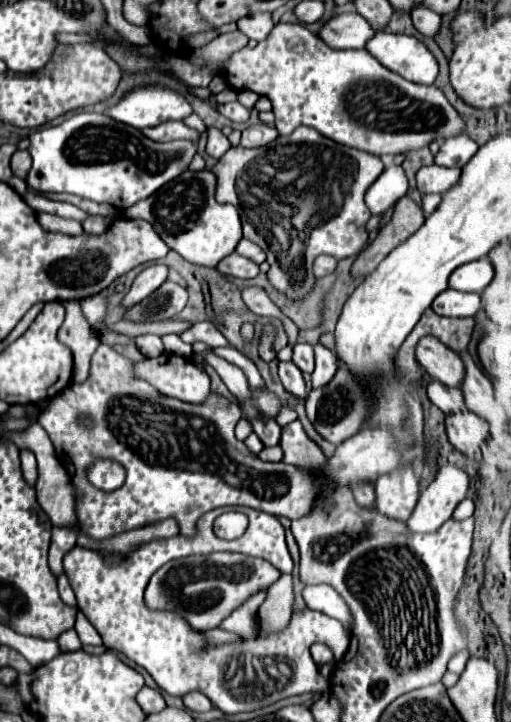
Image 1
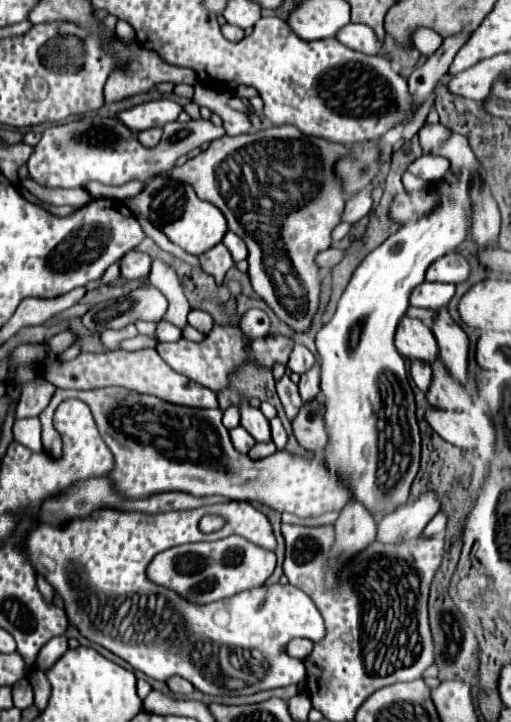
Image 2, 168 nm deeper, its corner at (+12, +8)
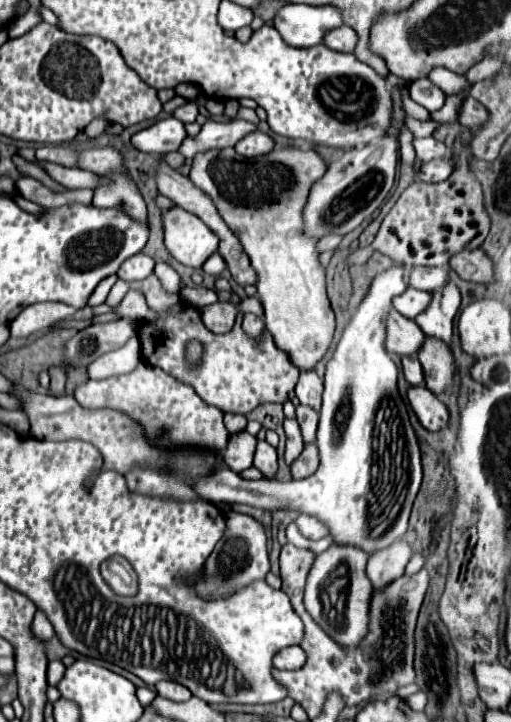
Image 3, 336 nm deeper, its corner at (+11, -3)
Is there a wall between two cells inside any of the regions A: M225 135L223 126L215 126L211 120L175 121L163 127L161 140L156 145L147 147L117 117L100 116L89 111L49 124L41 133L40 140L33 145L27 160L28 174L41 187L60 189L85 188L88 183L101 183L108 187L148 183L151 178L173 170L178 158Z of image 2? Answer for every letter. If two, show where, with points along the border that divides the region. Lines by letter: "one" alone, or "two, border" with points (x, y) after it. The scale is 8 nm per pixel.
A: one

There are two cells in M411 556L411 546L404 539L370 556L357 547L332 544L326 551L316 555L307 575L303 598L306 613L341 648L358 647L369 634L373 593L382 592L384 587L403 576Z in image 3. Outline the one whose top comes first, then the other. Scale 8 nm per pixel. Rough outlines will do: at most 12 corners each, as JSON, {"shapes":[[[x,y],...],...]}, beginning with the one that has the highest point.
{"shapes":[[[399,539],[370,555],[374,592],[403,576],[411,546]],[[360,548],[316,555],[306,613],[341,648],[369,634],[374,589]]]}

